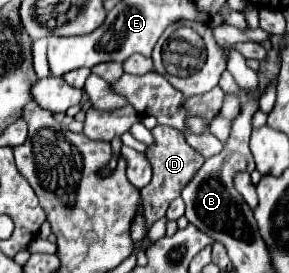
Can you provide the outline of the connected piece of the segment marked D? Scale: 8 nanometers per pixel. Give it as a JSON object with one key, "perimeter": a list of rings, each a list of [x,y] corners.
{"perimeter":[[[156,125],[150,133],[154,137],[154,143],[148,145],[146,157],[152,163],[154,175],[152,175],[152,181],[140,191],[142,201],[144,201],[144,219],[146,219],[148,225],[152,225],[160,217],[164,217],[168,205],[176,197],[180,197],[180,191],[184,189],[184,185],[188,185],[188,181],[198,173],[200,165],[204,163],[204,157],[196,155],[196,151],[184,141],[184,137],[176,129],[164,127],[164,125]]]}

